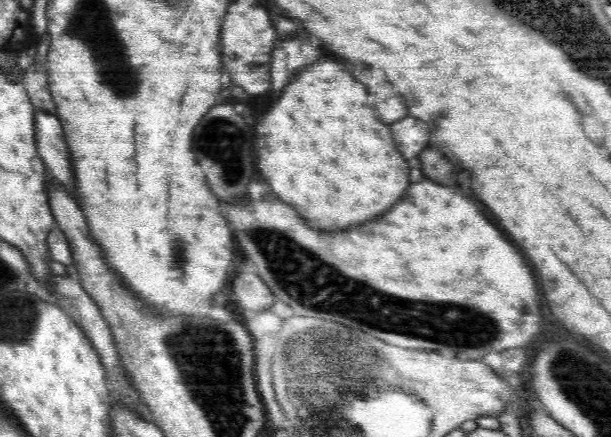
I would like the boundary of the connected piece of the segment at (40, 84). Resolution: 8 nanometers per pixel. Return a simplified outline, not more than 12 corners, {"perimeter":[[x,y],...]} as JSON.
{"perimeter":[[37,61],[20,82],[36,110],[56,116],[46,70]]}

